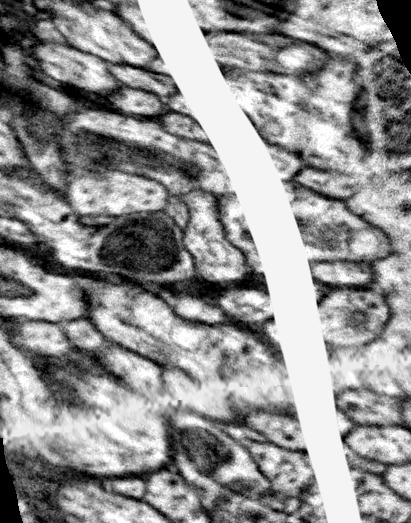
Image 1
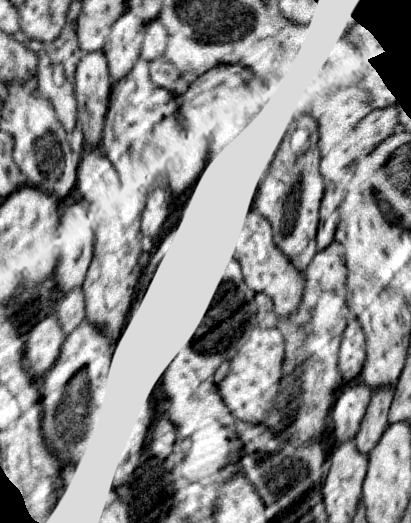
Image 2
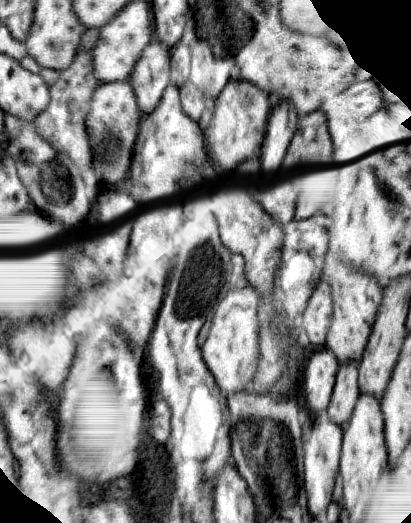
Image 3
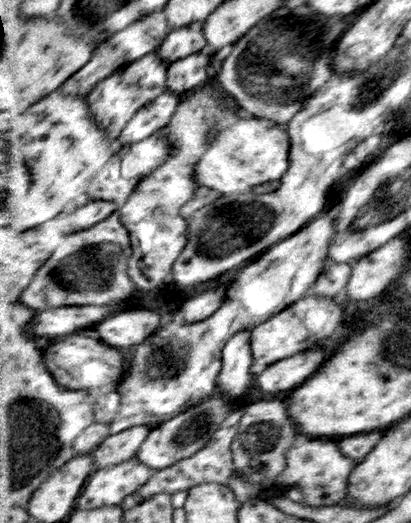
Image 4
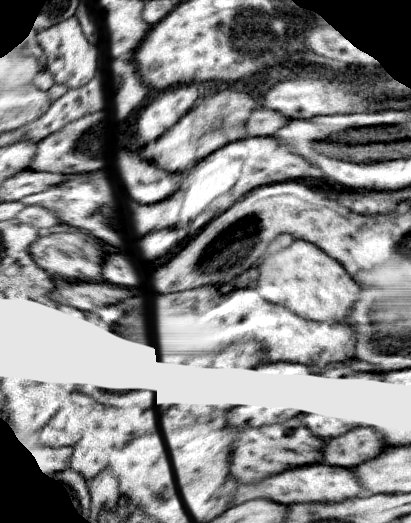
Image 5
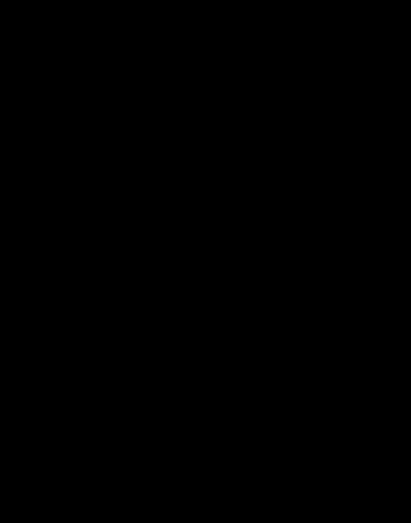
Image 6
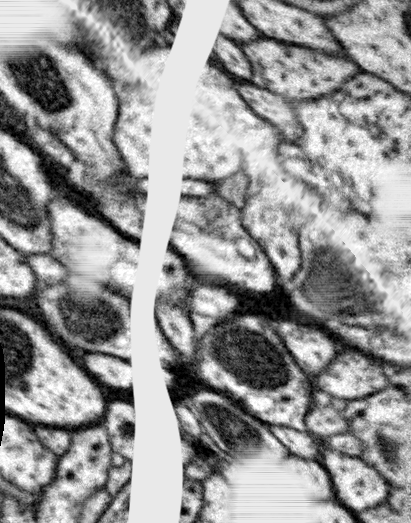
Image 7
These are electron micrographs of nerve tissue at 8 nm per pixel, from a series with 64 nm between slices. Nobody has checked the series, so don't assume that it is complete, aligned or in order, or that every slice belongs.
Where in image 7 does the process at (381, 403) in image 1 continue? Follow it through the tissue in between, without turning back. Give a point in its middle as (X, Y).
(302, 446)

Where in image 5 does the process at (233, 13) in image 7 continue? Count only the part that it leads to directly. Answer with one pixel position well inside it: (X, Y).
(354, 447)

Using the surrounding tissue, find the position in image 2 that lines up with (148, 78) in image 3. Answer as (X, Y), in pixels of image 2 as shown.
(122, 49)

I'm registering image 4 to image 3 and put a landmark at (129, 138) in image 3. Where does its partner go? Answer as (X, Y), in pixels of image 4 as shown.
(176, 424)

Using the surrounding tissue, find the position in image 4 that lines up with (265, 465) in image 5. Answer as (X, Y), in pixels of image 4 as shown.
(114, 78)

